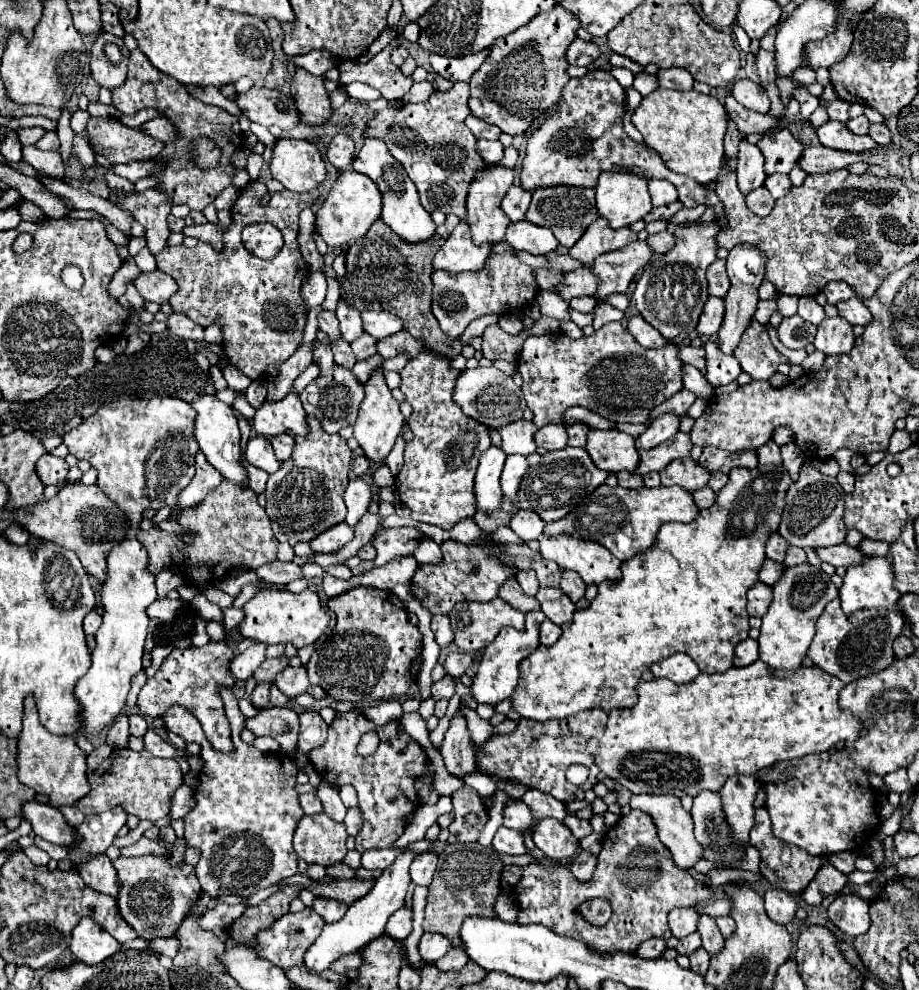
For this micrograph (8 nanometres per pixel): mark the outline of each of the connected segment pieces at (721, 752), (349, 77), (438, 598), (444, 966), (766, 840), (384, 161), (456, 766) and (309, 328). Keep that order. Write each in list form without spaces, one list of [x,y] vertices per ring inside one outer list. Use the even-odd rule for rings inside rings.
[[[762,660],[744,668],[728,668],[720,674],[698,674],[688,684],[676,684],[666,678],[640,682],[638,704],[626,710],[614,710],[602,738],[592,738],[588,750],[596,756],[600,770],[628,788],[632,794],[684,794],[698,796],[700,790],[718,792],[728,776],[758,774],[758,770],[782,760],[802,758],[830,750],[840,740],[858,740],[862,722],[838,706],[842,680],[826,674],[818,666],[802,670],[774,670]]]
[[[396,36],[387,47],[378,52],[372,60],[364,66],[354,60],[343,60],[337,64],[340,71],[339,82],[346,86],[357,76],[359,82],[368,82],[370,86],[378,88],[380,94],[388,100],[400,100],[414,84],[412,76],[404,76],[400,68],[396,68],[390,60],[392,52],[400,46],[400,36]]]
[[[456,540],[442,542],[442,562],[440,564],[424,564],[418,566],[410,588],[414,596],[432,612],[432,614],[448,614],[456,602],[462,600],[476,600],[476,602],[490,602],[498,596],[502,582],[506,578],[514,578],[518,568],[508,566],[502,562],[502,554],[506,552],[504,546],[492,546],[486,554],[484,546],[480,544],[462,544]]]
[[[452,948],[444,958],[434,962],[440,970],[462,970],[464,968],[464,952],[460,948]]]
[[[756,808],[756,816],[754,816],[756,824],[754,828],[750,830],[750,844],[756,846],[762,854],[762,862],[760,862],[760,872],[762,876],[774,884],[776,888],[780,890],[786,890],[790,894],[802,894],[802,890],[814,880],[818,868],[828,862],[826,856],[812,856],[812,854],[806,854],[802,848],[794,848],[790,844],[784,844],[782,840],[774,838],[772,830],[770,830],[770,820],[768,820],[768,814],[766,814],[766,808]]]
[[[364,138],[364,146],[360,150],[360,154],[356,156],[352,168],[356,172],[366,174],[368,178],[372,178],[376,182],[376,186],[382,192],[382,220],[404,240],[408,242],[422,242],[432,238],[436,226],[430,218],[430,214],[424,210],[424,206],[420,204],[418,198],[418,190],[414,186],[414,182],[410,182],[406,170],[402,170],[402,164],[398,164],[398,160],[394,156],[390,156],[390,150],[386,150],[384,142],[378,142],[376,138]]]
[[[460,712],[452,718],[452,724],[444,736],[440,754],[444,758],[446,770],[460,780],[464,780],[466,774],[476,770],[472,738],[466,728],[466,718]]]
[[[319,305],[309,311],[304,336],[300,346],[310,344],[310,342],[313,342],[316,339],[316,330],[318,328],[317,315],[322,309],[322,305]]]

